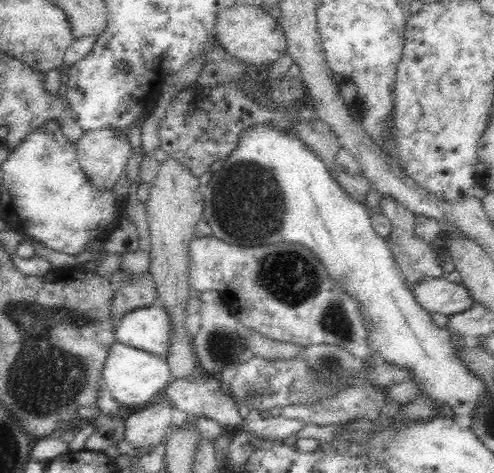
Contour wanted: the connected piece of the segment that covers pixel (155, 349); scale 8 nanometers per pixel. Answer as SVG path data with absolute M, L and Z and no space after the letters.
M158 303L128 312L116 326L116 343L166 358L170 349L172 325L166 310Z

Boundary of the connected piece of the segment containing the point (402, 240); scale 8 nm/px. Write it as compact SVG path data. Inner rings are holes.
M382 197L379 204L380 212L391 220L393 227L392 232L389 234L387 245L406 283L413 286L422 282L422 280L442 278L444 275L443 268L438 262L437 254L431 248L431 243L426 243L426 241L419 239L413 233L413 212L410 212L402 203L392 197Z

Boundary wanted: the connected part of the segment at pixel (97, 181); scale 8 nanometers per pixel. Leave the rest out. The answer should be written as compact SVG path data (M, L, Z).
M117 128L84 132L75 147L89 183L108 191L124 174L132 154L128 137Z

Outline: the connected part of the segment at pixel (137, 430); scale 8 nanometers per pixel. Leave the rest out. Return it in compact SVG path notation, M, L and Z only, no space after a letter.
M164 396L160 404L154 404L145 410L130 411L124 418L123 438L126 438L126 442L130 442L136 450L139 450L140 454L144 448L159 445L162 443L162 438L167 434L167 428L172 424L174 408L176 407L172 403L168 403L166 396Z

